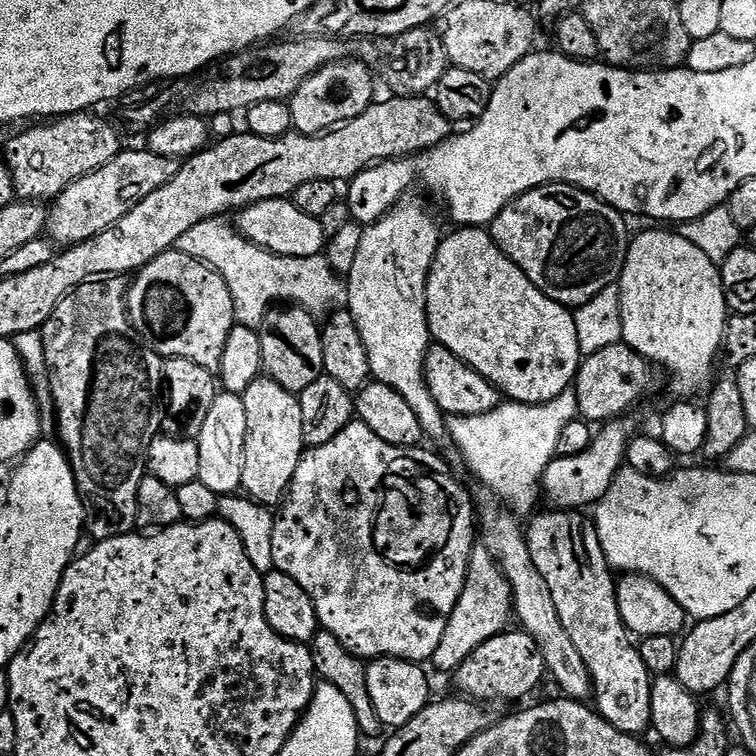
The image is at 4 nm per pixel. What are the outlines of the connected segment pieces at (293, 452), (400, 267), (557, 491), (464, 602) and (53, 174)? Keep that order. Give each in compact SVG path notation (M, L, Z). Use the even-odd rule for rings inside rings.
M267 374L250 382L243 392L246 406L246 454L242 462L242 482L240 488L246 493L247 499L265 506L276 506L283 501L288 493L290 482L294 478L294 470L298 470L298 462L304 457L306 445L302 438L302 406L297 393L278 386Z
M405 198L380 220L365 227L362 243L358 245L358 254L354 257L354 266L350 266L346 273L346 308L352 313L358 326L358 334L362 334L362 343L370 358L372 380L378 384L386 384L392 390L398 390L398 394L406 398L410 410L418 414L418 422L422 422L422 430L429 441L449 439L448 420L438 402L434 402L434 394L430 394L430 386L426 386L424 373L426 354L430 347L426 286L441 239L442 231L436 225L435 218L424 209L423 202Z
M627 419L607 421L593 435L589 448L573 456L557 455L546 466L542 488L548 491L549 505L560 510L584 510L595 506L604 499L610 490L612 480L624 464L624 455L628 449L628 442L634 435L634 429L627 424Z
M483 546L472 549L472 557L468 563L468 577L464 583L462 594L458 598L458 606L448 619L446 634L442 634L442 642L438 642L438 650L434 650L431 658L433 665L437 664L448 674L455 673L456 667L470 655L482 642L499 636L509 627L508 619L514 616L514 601L512 587L504 577L504 572L490 550Z
M95 111L74 112L70 116L61 116L55 122L48 122L45 128L28 128L20 132L2 152L2 158L8 163L10 174L14 178L14 190L24 202L51 202L61 196L78 178L106 166L122 151L120 145L121 129L111 124L104 116L95 116Z

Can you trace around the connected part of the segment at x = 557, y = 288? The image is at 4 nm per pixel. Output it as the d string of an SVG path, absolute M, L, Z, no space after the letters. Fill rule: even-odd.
M543 184L511 200L502 214L492 220L490 231L494 243L519 266L530 282L534 282L534 286L538 286L538 290L542 290L542 294L575 310L619 281L630 243L627 222L625 213L573 184Z

